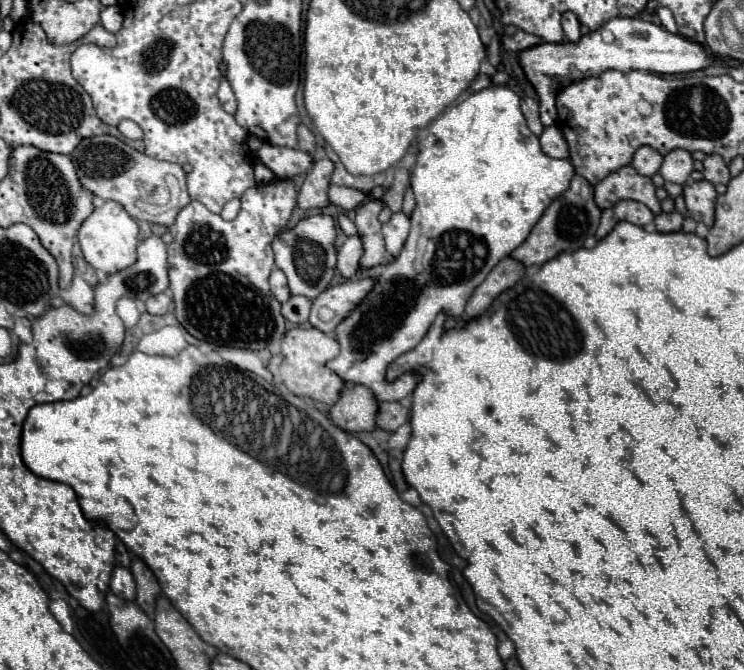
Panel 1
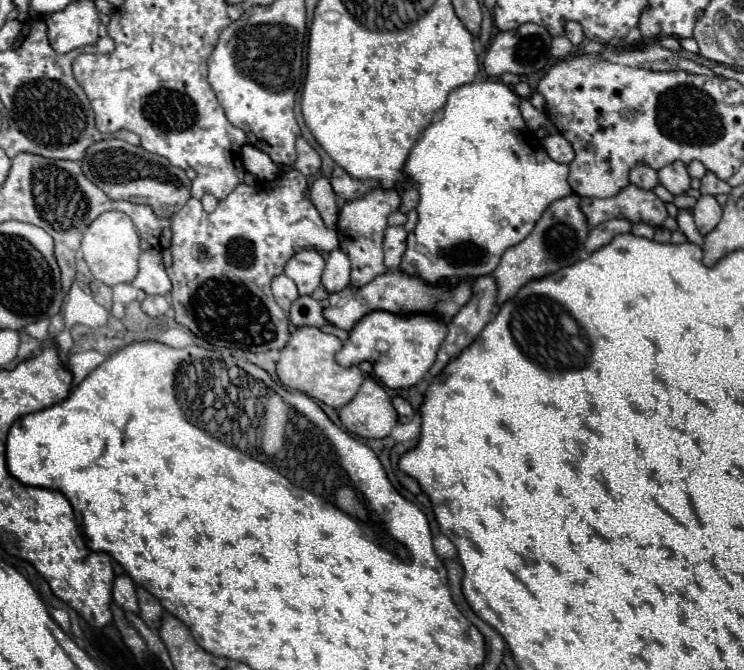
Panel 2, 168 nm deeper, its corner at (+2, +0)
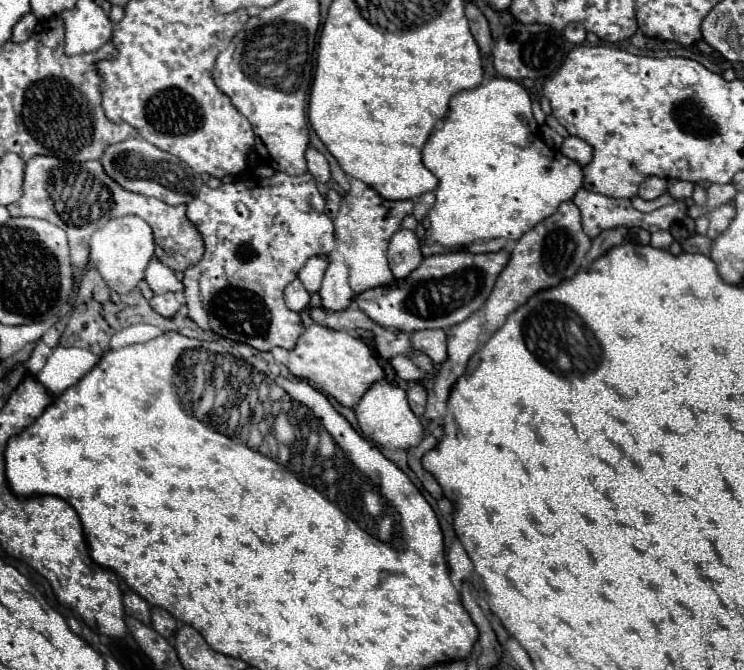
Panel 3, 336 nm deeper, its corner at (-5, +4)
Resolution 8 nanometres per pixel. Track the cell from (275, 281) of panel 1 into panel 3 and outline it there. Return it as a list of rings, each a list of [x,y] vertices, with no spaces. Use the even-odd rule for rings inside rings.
[[[299,279],[291,281],[287,287],[285,287],[285,305],[291,309],[291,311],[303,311],[309,307],[309,291],[303,287],[303,283]]]

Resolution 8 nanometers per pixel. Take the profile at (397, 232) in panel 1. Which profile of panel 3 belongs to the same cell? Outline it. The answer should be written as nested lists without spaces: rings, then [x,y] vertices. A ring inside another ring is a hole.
[[[399,229],[389,241],[387,259],[395,279],[405,279],[415,267],[419,267],[423,255],[421,255],[421,241],[415,235],[415,231]]]

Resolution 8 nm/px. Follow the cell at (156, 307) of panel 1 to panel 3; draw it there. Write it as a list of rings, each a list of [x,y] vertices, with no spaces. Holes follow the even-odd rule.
[[[173,293],[155,295],[155,297],[149,301],[149,305],[151,305],[159,315],[163,315],[163,317],[171,317],[171,315],[175,315],[175,313],[179,311],[179,307],[181,307],[181,303],[175,299]]]

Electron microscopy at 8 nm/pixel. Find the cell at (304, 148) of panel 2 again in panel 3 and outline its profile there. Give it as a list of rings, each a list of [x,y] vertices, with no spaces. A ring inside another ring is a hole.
[[[309,147],[307,153],[305,153],[305,157],[307,157],[307,167],[309,167],[309,171],[311,171],[311,175],[315,177],[315,180],[327,183],[331,179],[331,171],[329,171],[329,163],[327,163],[325,155],[319,153],[317,149]]]

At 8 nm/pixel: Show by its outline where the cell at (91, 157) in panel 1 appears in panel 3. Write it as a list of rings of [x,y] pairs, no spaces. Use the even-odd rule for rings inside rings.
[[[143,137],[125,139],[123,143],[107,147],[107,151],[99,161],[103,163],[107,175],[111,175],[111,179],[115,179],[123,189],[147,197],[157,197],[169,205],[181,205],[181,203],[187,205],[191,199],[195,199],[199,187],[203,185],[199,173],[195,173],[191,167],[187,167],[181,159],[173,157],[171,153],[147,143]]]

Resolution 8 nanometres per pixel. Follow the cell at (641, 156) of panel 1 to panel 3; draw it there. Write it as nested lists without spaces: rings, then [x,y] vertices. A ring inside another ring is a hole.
[[[651,177],[651,179],[645,179],[639,187],[639,197],[643,199],[657,199],[661,193],[667,191],[667,181],[665,179],[659,179],[659,177]]]

